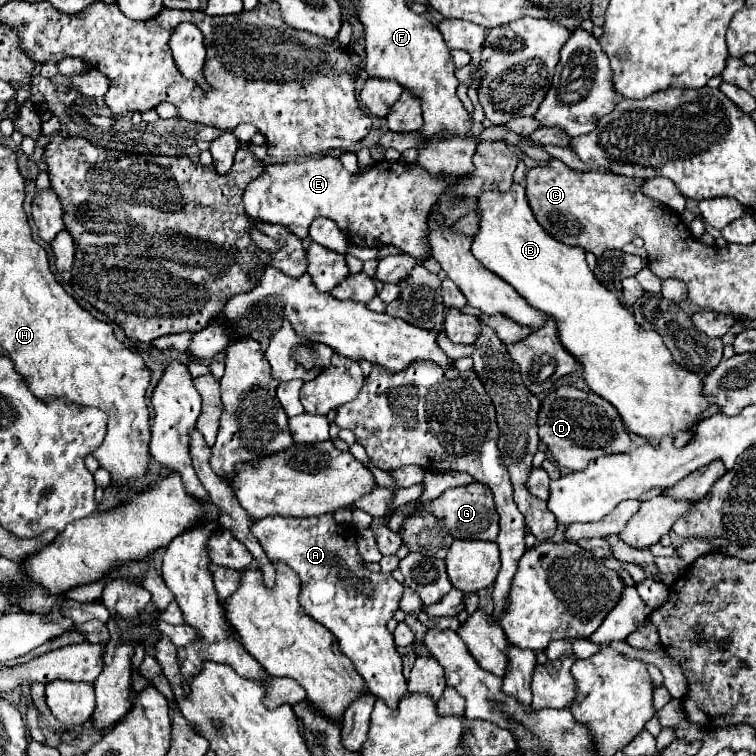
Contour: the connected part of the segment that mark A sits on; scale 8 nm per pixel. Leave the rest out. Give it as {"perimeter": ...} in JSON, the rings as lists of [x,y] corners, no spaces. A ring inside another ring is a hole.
{"perimeter":[[[330,514],[312,518],[294,516],[268,516],[264,520],[252,520],[252,534],[258,538],[270,562],[284,562],[300,578],[300,604],[308,616],[326,626],[340,644],[340,650],[352,660],[356,672],[364,678],[368,692],[382,698],[390,708],[396,708],[402,694],[406,694],[406,678],[402,674],[402,660],[394,648],[394,636],[388,632],[386,624],[398,610],[404,586],[396,582],[390,574],[370,572],[366,562],[358,554],[358,532],[354,524],[338,524]]]}

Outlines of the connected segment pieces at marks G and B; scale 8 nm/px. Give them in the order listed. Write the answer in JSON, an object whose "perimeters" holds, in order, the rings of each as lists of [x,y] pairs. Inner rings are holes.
{"perimeters":[[[[476,480],[472,484],[466,484],[466,486],[450,488],[442,496],[438,496],[436,500],[420,504],[418,508],[426,508],[436,518],[440,518],[442,524],[448,528],[448,532],[454,538],[462,538],[462,540],[490,540],[490,542],[494,542],[496,536],[498,536],[498,512],[494,508],[492,490],[486,484],[480,484]]],[[[516,184],[508,192],[484,192],[480,196],[476,212],[480,214],[480,228],[472,242],[472,254],[494,274],[506,280],[514,290],[528,300],[530,306],[552,316],[558,322],[558,332],[564,348],[582,362],[584,380],[592,392],[608,400],[620,412],[630,432],[642,436],[648,444],[660,444],[664,436],[674,436],[674,444],[680,448],[688,444],[692,426],[712,406],[702,394],[702,380],[698,374],[676,364],[672,354],[662,342],[662,336],[652,330],[640,330],[634,316],[614,292],[604,288],[590,272],[584,260],[584,248],[572,248],[554,240],[536,220],[526,200],[522,184]]]]}

